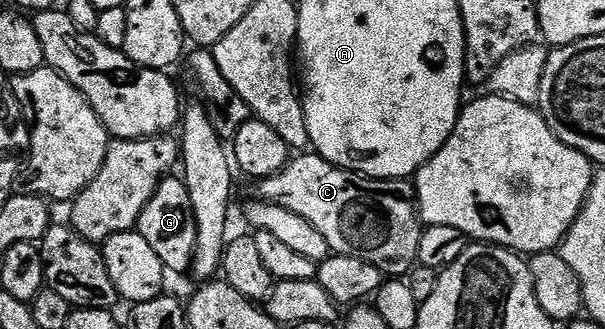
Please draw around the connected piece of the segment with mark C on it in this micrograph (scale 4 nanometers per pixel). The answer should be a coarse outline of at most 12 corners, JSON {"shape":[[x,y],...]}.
{"shape":[[299,153],[258,198],[305,217],[336,255],[387,277],[418,264],[407,179]]}

